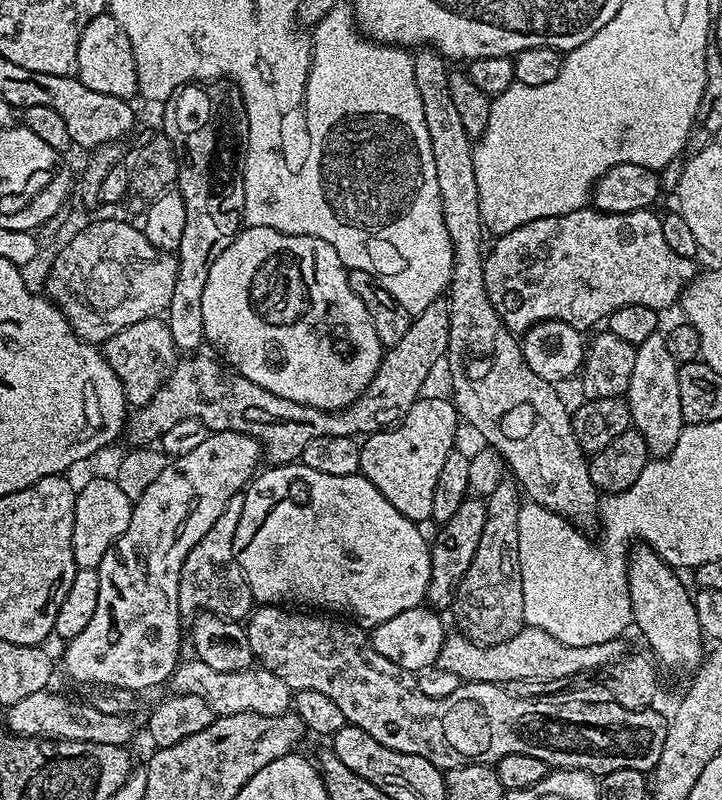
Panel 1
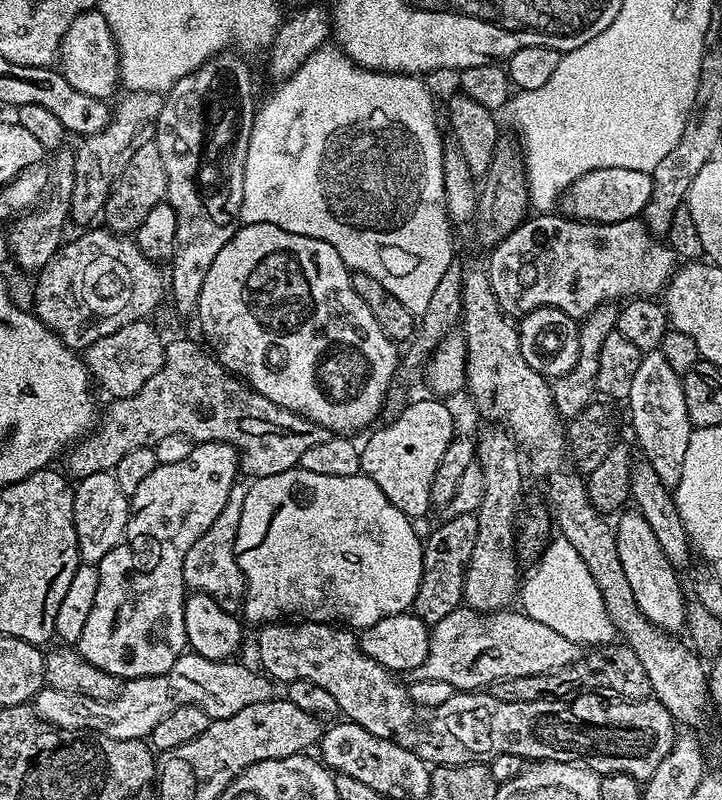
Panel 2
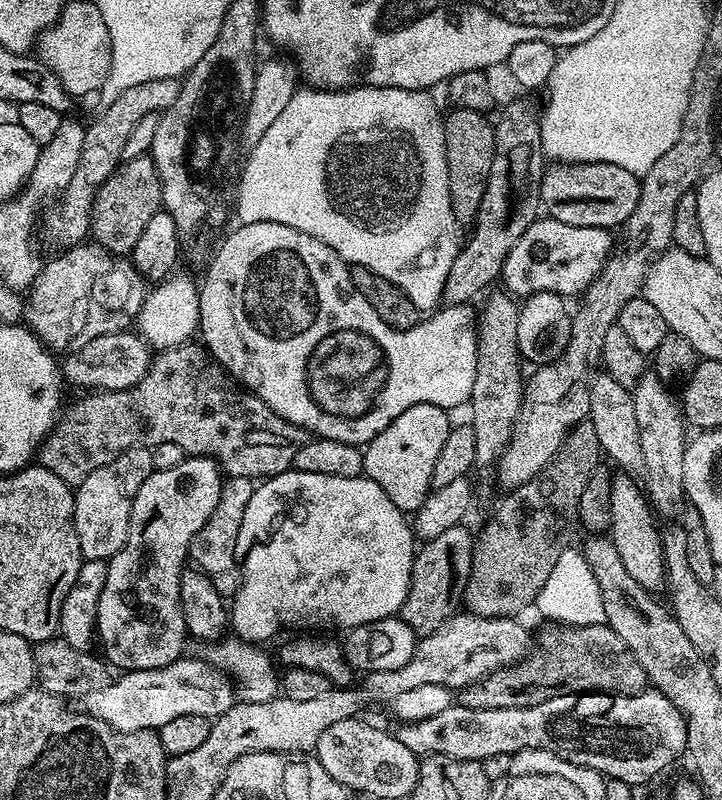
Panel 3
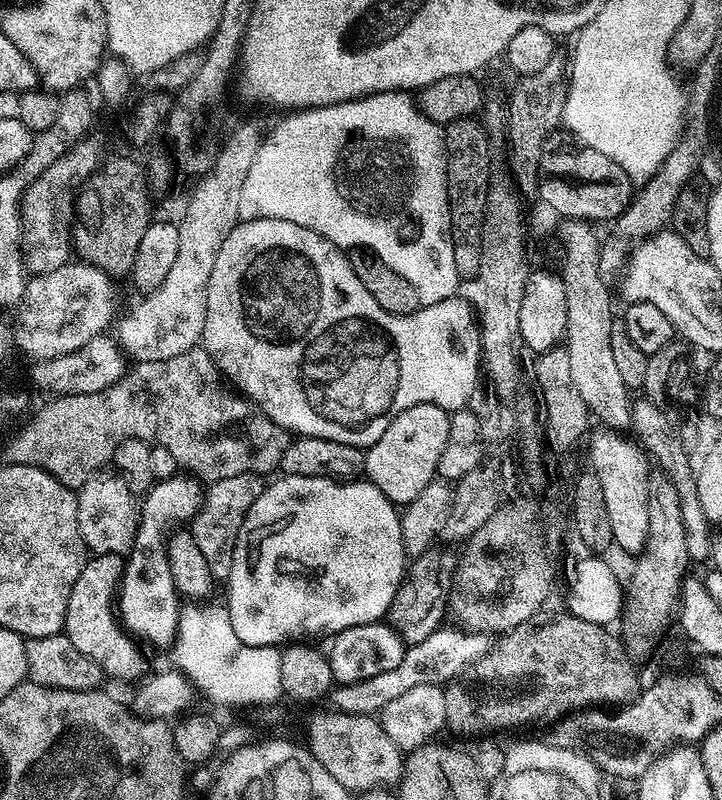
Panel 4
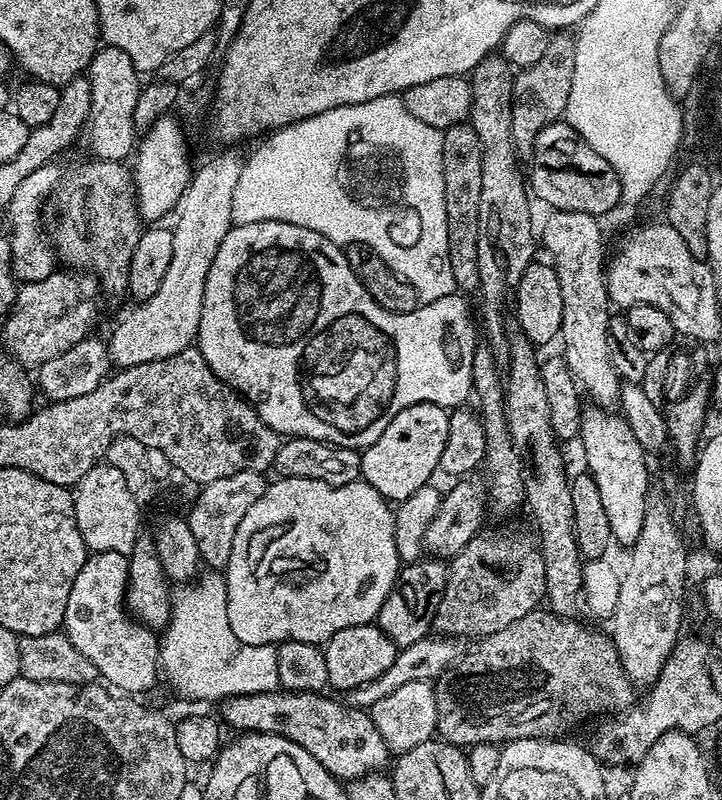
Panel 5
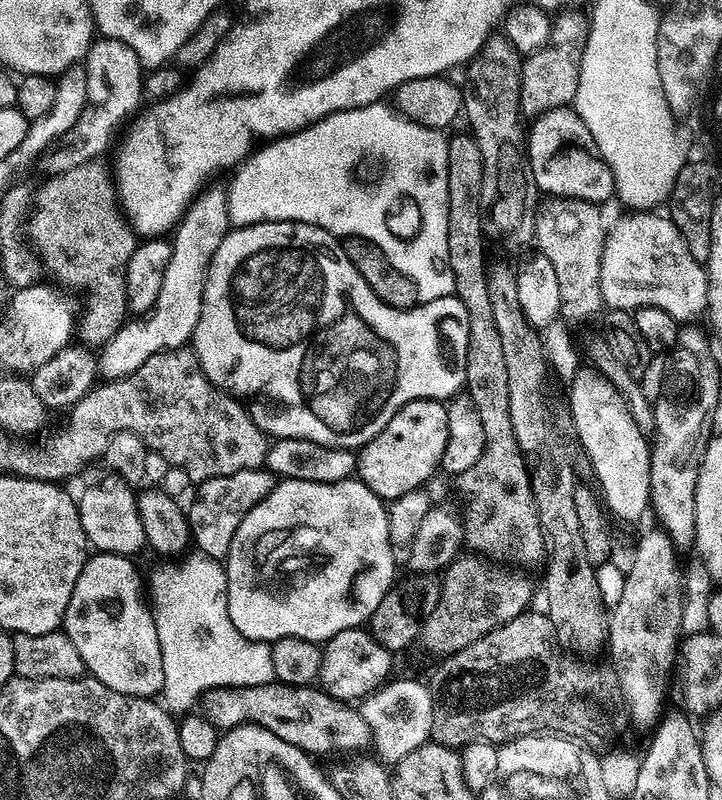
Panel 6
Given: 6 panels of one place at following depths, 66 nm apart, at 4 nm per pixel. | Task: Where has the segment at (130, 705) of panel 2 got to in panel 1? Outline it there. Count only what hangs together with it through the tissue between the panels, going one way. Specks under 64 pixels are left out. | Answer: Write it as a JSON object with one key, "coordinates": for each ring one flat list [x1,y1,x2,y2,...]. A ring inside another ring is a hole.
{"coordinates":[[195,658,185,659,176,665,172,671,170,688,173,693,198,694,198,698,206,701,206,706,217,717,243,712,253,712,260,715,282,715,292,708,292,698,294,690,278,678,270,670,253,666,246,670,237,672,227,672,226,670,213,670,211,666,206,666,206,662],[53,690,30,694,22,702,14,702,7,709,9,733,25,738,43,738,53,740,85,740,95,744,127,745,132,736,131,719,128,716,115,716,98,710,91,702,84,704,80,700,67,700]]}

